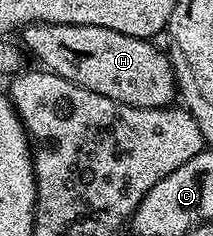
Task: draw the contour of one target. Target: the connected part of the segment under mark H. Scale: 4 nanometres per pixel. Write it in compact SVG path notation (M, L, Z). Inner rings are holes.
M30 23L28 27L22 28L21 35L23 35L21 43L26 54L30 58L32 55L42 70L51 71L65 81L73 81L73 85L84 87L93 93L101 93L101 97L109 97L113 101L145 109L169 107L176 102L177 88L171 56L164 48L162 51L158 47L158 42L129 37L125 33L117 33L117 29L105 29L101 25Z

